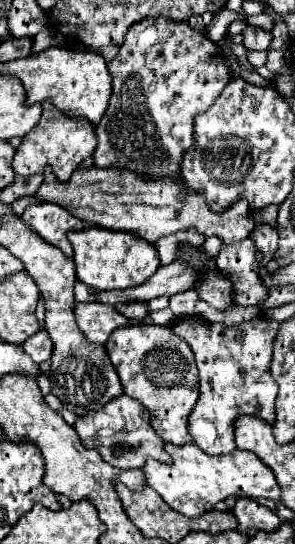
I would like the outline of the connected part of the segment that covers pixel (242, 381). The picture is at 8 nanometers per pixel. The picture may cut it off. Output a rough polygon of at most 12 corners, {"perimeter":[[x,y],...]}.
{"perimeter":[[186,317],[200,397],[188,421],[208,455],[236,449],[234,423],[276,421],[268,373],[278,321]]}

